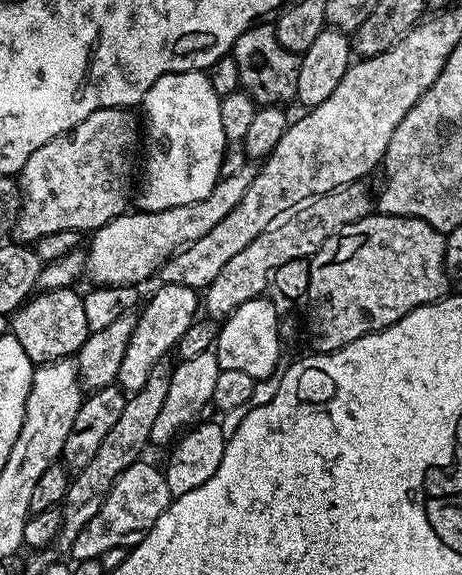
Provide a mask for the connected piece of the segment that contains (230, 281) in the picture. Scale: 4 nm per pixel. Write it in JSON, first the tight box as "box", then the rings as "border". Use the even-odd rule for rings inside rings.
{"box":[204,183,371,319],"border":[[[361,183],[344,185],[335,191],[325,193],[322,197],[314,197],[280,218],[267,231],[263,231],[263,235],[251,239],[251,243],[247,243],[247,247],[243,247],[239,255],[233,256],[227,267],[223,267],[223,271],[215,275],[209,288],[204,290],[204,312],[216,319],[230,317],[243,303],[262,296],[270,288],[273,272],[283,267],[283,263],[288,263],[291,259],[312,258],[317,248],[328,237],[335,235],[337,229],[370,216],[371,193],[369,197],[363,186]]]}

